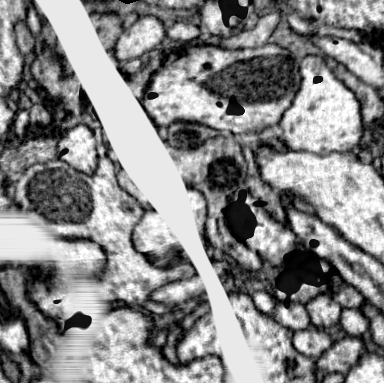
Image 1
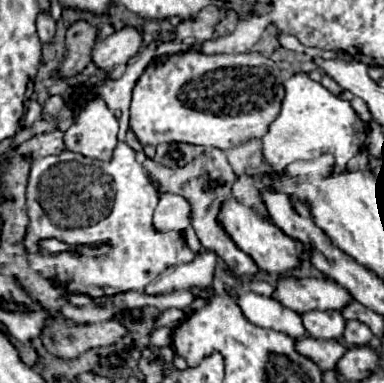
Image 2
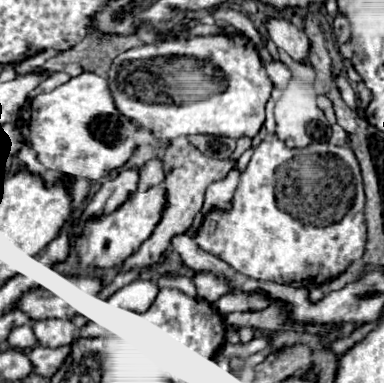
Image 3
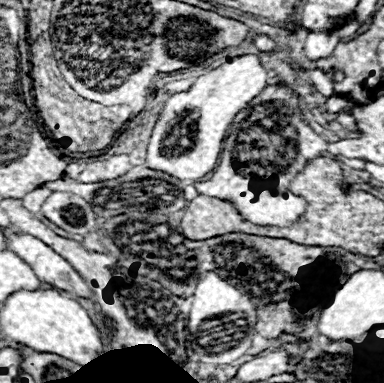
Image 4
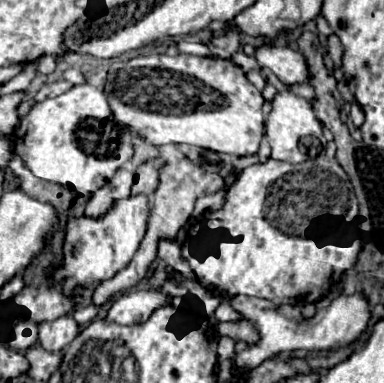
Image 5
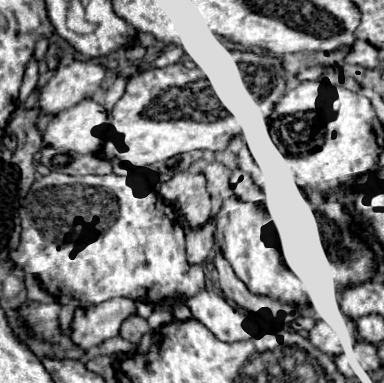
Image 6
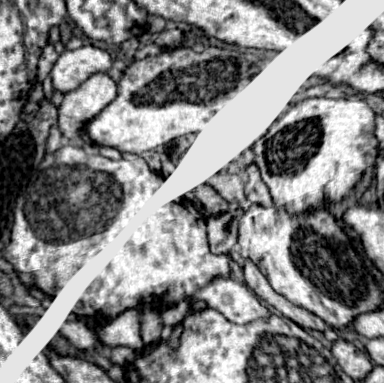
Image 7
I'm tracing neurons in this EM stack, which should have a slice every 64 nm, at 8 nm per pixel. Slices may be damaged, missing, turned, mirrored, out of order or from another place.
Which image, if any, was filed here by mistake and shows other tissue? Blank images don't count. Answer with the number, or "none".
4

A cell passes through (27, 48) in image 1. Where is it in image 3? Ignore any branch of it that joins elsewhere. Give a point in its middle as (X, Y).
(341, 25)

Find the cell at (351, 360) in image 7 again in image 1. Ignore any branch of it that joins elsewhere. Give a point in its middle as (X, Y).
(323, 312)

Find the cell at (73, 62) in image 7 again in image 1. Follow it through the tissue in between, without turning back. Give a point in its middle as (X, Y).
(148, 33)

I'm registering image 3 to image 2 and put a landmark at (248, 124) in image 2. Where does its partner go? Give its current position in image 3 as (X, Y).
(143, 113)

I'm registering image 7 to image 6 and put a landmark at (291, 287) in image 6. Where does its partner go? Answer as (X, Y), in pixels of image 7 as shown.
(307, 289)

